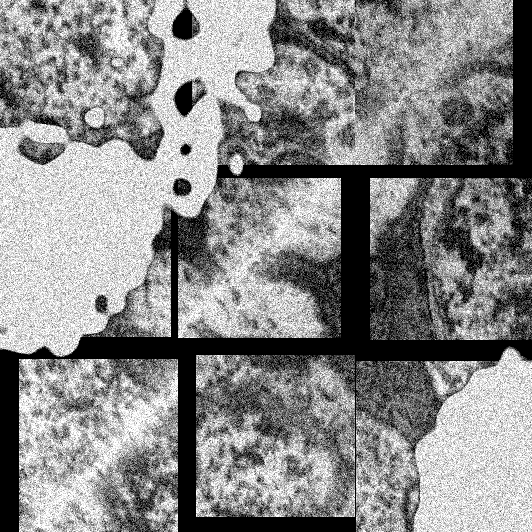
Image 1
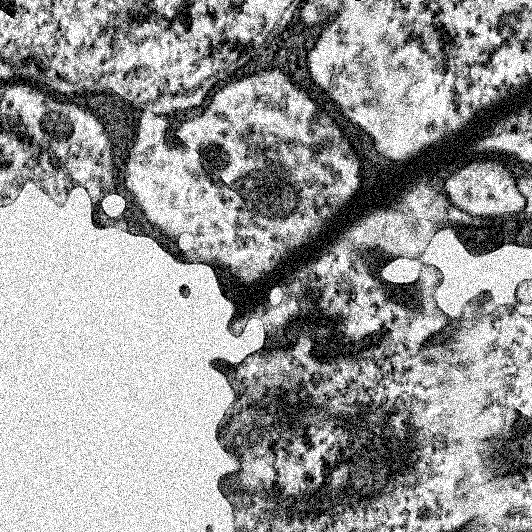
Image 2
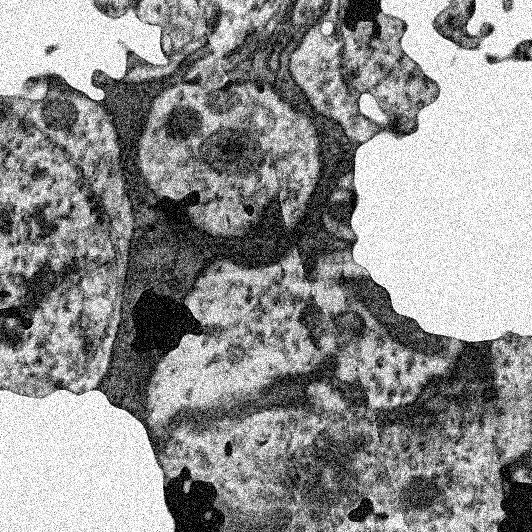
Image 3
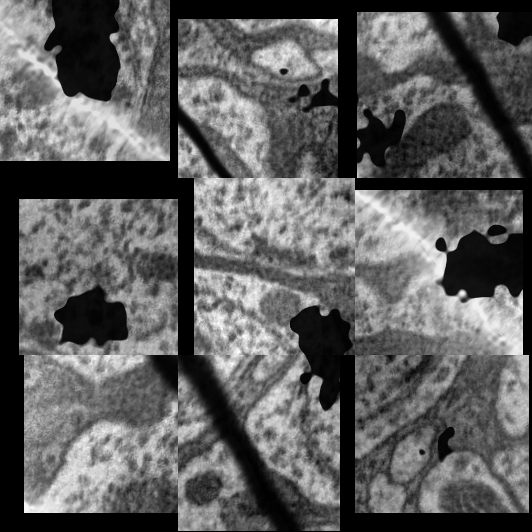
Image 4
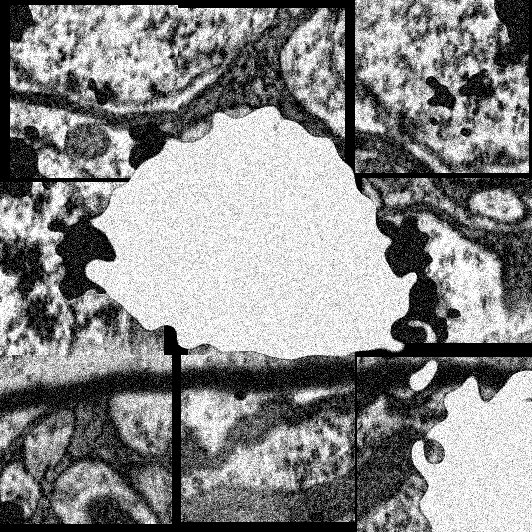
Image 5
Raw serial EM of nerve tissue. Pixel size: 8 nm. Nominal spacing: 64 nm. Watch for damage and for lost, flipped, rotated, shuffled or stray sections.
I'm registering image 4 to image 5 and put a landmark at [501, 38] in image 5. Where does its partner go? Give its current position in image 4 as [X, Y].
[153, 253]

